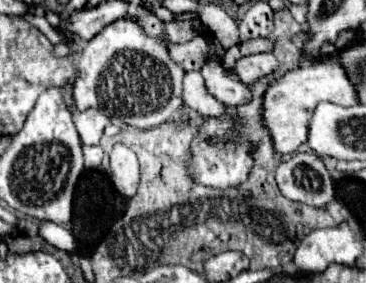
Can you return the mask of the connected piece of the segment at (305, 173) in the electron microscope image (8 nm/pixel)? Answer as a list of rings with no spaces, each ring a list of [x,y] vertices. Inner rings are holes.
[[[295,153],[289,161],[279,163],[275,181],[291,201],[323,207],[335,199],[333,179],[315,153]]]

